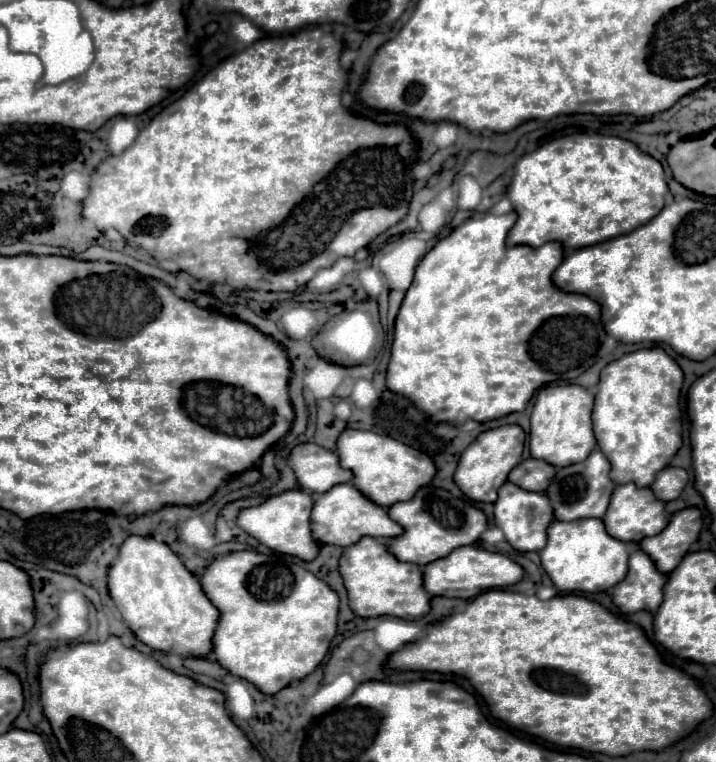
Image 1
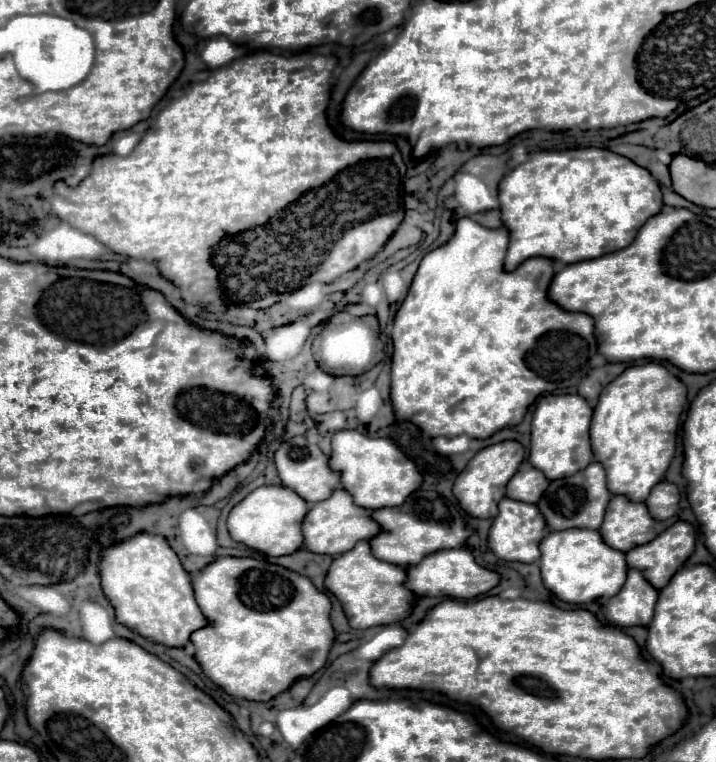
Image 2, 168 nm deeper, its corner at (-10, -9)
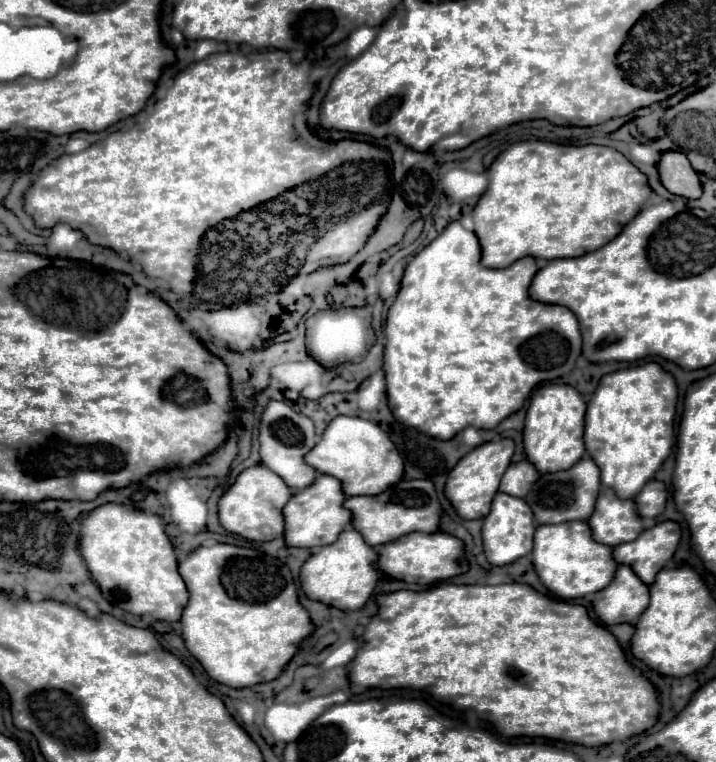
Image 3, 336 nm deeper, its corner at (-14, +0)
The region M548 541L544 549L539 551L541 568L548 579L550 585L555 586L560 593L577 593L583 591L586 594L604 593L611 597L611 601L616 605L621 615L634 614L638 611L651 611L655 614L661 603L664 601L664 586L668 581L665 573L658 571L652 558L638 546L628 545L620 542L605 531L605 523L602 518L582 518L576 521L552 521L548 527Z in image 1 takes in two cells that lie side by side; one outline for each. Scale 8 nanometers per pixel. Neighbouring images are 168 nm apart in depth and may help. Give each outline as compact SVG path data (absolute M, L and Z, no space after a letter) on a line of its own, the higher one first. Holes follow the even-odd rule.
M582 518L570 522L555 520L549 524L547 532L547 544L539 551L541 568L547 579L550 575L550 579L552 579L549 581L550 585L555 586L560 593L583 591L586 594L598 594L599 592L608 594L628 574L630 545L609 535L608 531L605 531L605 523L602 518Z
M638 546L630 547L628 565L628 574L609 593L611 601L620 609L621 615L624 616L643 610L655 614L664 601L664 586L668 581L668 576L658 571L652 558L645 551L639 549Z

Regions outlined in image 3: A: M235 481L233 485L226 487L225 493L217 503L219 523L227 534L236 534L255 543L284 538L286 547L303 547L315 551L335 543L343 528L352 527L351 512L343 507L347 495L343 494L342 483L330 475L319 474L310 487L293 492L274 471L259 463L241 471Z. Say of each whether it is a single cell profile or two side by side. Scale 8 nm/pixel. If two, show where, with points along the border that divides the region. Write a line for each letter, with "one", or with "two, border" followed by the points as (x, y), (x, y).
A: two, border (294, 492), (282, 508), (283, 537)

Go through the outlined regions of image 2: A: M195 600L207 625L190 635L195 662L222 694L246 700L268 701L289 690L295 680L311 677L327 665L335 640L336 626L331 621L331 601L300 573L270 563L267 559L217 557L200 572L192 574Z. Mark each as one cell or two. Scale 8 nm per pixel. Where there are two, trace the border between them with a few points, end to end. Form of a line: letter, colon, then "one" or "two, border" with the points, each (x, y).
A: one

